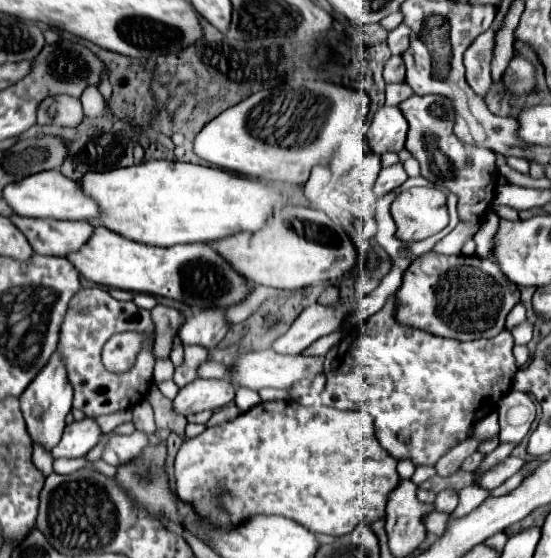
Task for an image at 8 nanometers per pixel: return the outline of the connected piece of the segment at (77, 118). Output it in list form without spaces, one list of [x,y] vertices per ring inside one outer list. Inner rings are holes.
[[[68,95],[58,99],[44,99],[38,109],[38,125],[56,127],[78,127],[84,121],[84,111],[80,99],[70,99]]]

